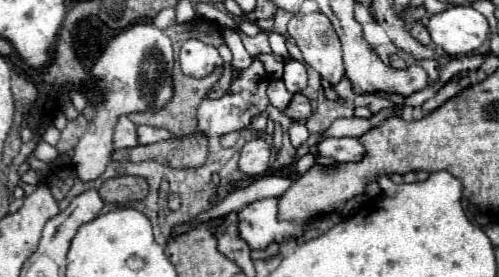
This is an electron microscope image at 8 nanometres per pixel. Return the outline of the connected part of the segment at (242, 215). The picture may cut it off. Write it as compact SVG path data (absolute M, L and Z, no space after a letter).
M265 198L239 212L239 234L253 248L261 250L271 242L283 242L301 234L295 224L277 220L277 198Z

